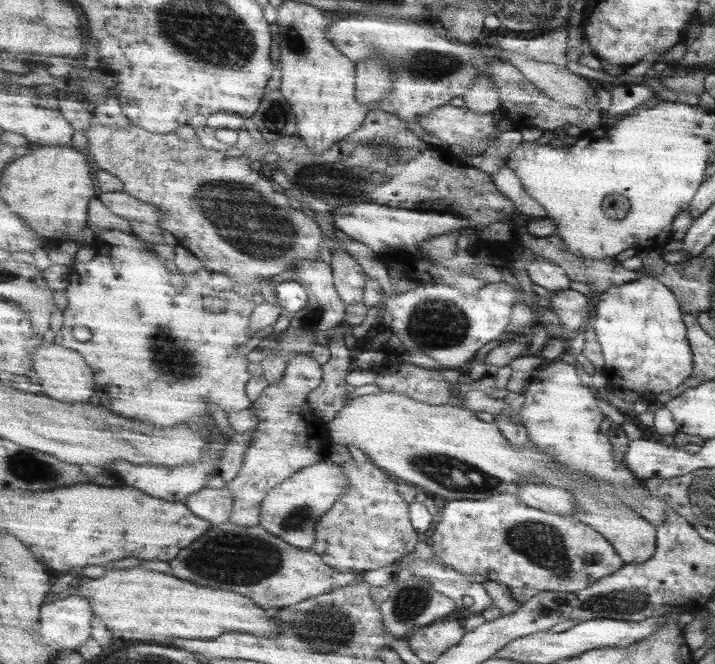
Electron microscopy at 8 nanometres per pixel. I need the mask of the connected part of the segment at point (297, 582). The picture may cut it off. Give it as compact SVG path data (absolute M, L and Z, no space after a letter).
M231 520L227 524L213 526L203 538L185 548L169 564L173 568L173 576L177 578L245 594L261 608L295 606L307 598L329 594L357 580L357 574L335 570L323 560L321 554L291 546L283 538L265 530L261 524L247 528L237 526Z

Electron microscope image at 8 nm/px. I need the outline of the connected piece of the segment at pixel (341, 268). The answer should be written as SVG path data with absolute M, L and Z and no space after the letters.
M337 248L331 258L331 266L335 270L335 284L341 300L347 306L359 304L365 296L365 282L369 280L369 274L365 274L359 260L353 258L349 252Z

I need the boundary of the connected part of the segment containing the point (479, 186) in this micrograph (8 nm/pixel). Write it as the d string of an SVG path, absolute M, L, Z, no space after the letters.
M373 110L369 118L365 120L365 126L361 126L357 132L353 132L349 138L333 144L323 154L313 154L307 146L307 142L301 136L289 136L275 142L273 148L275 154L279 154L279 170L287 174L289 186L299 188L303 194L313 194L313 198L321 198L323 202L331 206L345 206L345 204L359 204L359 202L377 202L383 206L391 206L397 210L415 210L415 212L441 212L441 214L455 214L461 218L467 218L469 222L477 226L505 222L509 224L517 212L515 202L501 192L497 182L491 174L467 166L457 158L455 152L445 148L435 148L433 144L427 144L419 140L407 124L393 114L387 114L383 110Z

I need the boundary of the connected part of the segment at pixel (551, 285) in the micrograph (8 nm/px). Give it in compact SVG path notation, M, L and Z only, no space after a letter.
M535 256L535 262L531 262L527 266L527 272L529 272L529 278L531 278L533 284L543 286L551 294L559 294L559 292L571 290L571 282L573 280L565 272L565 268L561 268L559 264L549 262L547 258L537 258Z

